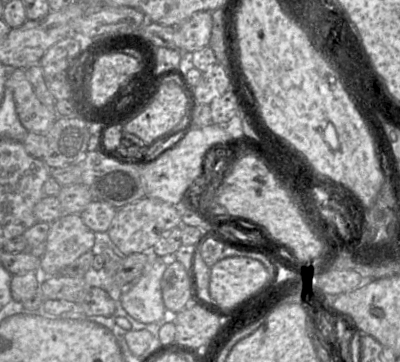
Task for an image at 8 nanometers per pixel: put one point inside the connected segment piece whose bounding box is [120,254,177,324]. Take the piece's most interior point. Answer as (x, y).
(142, 300)

